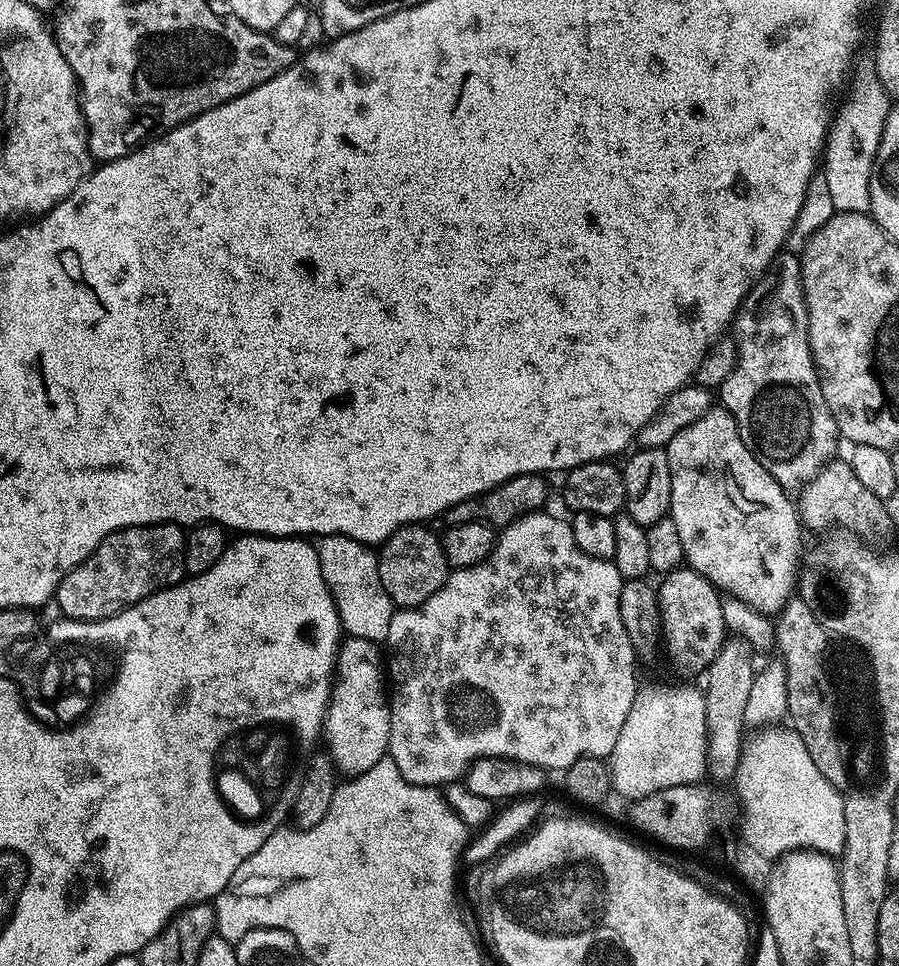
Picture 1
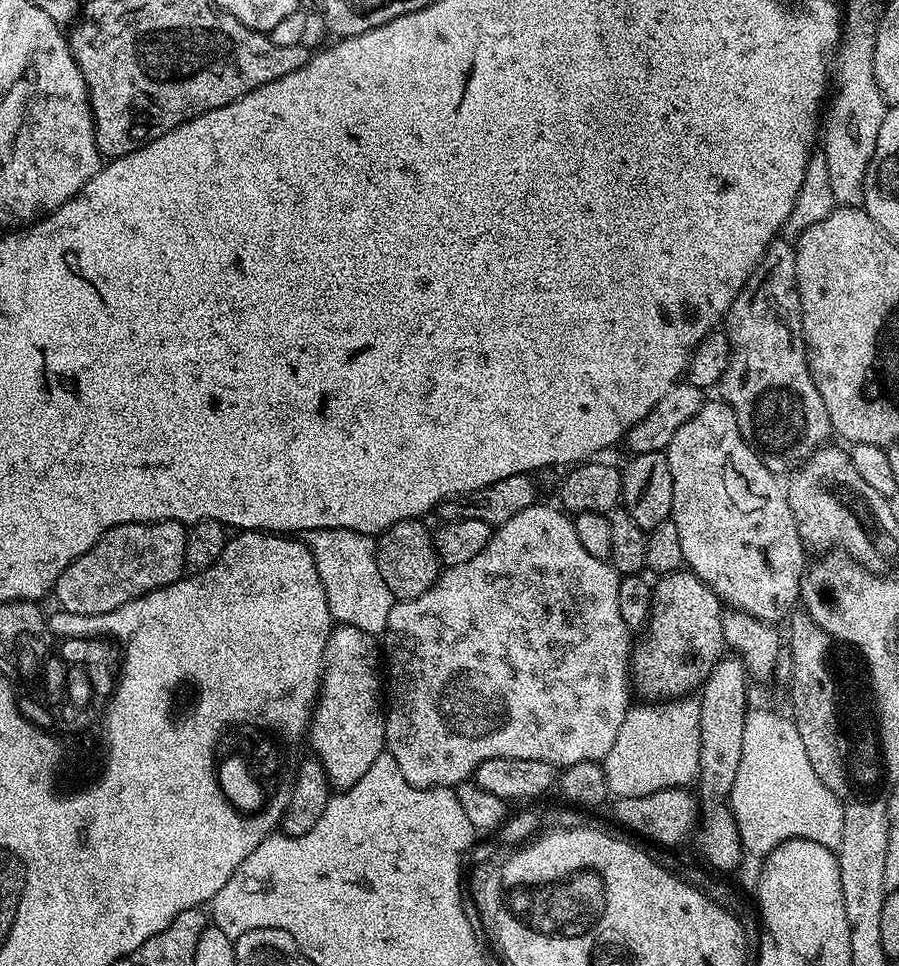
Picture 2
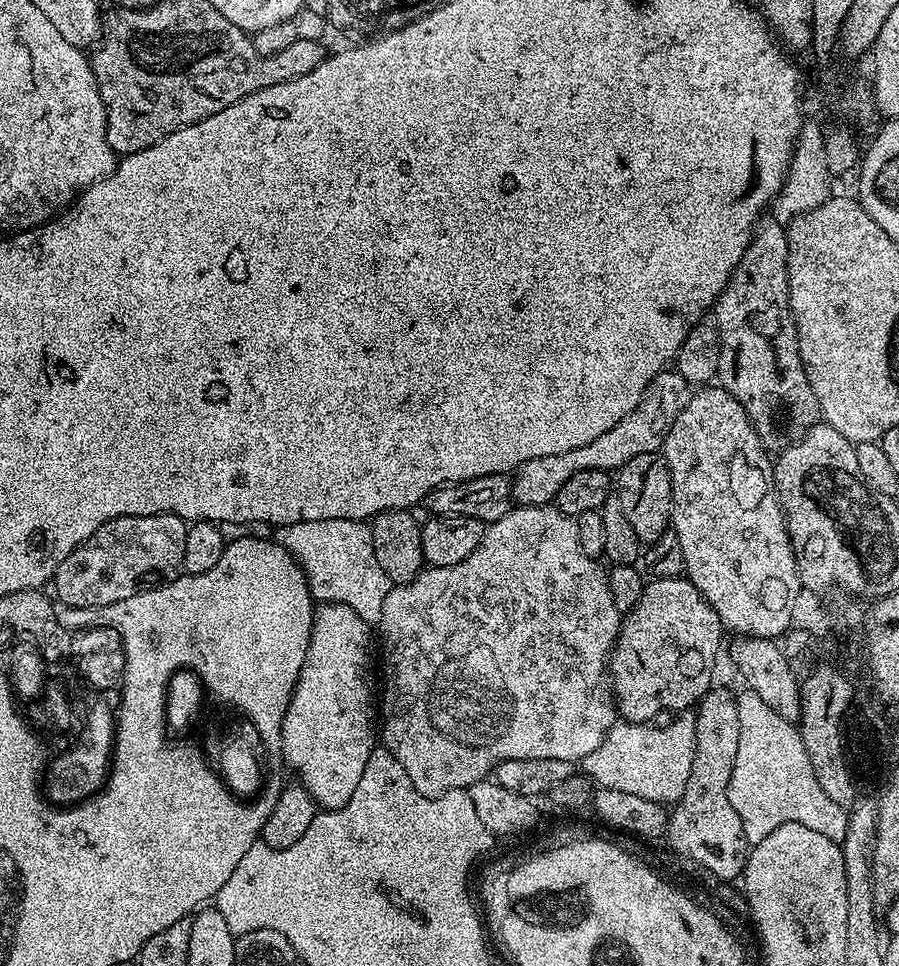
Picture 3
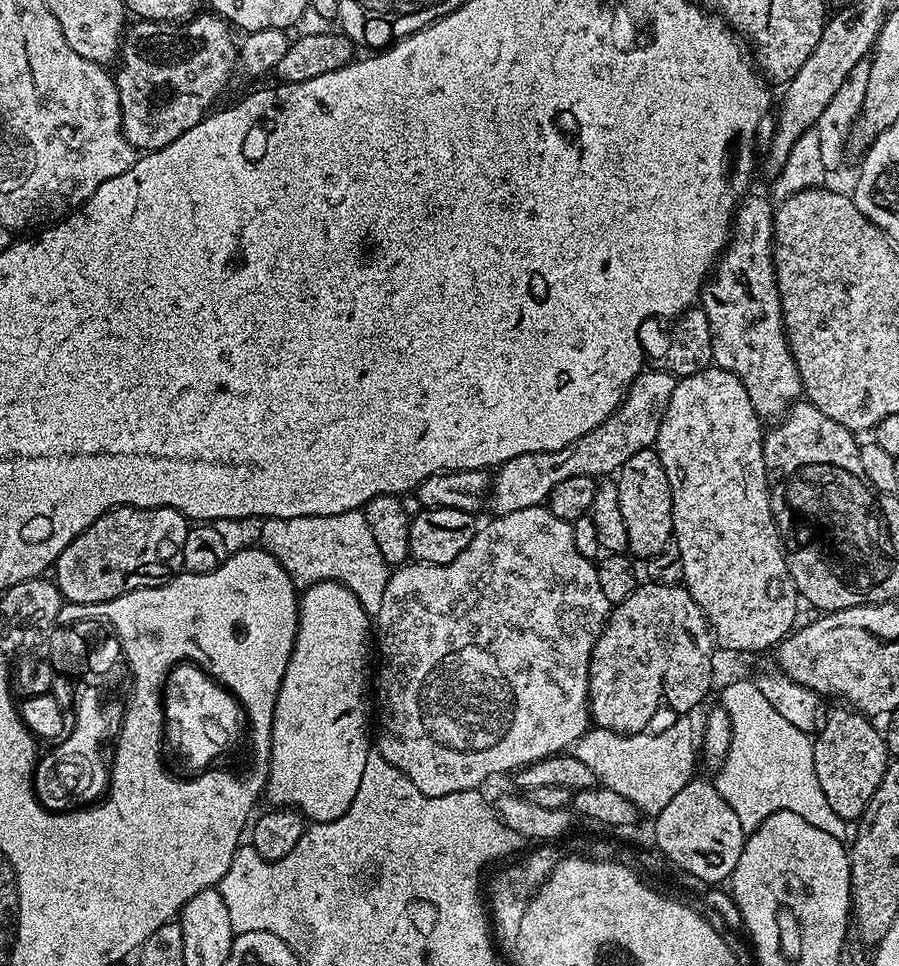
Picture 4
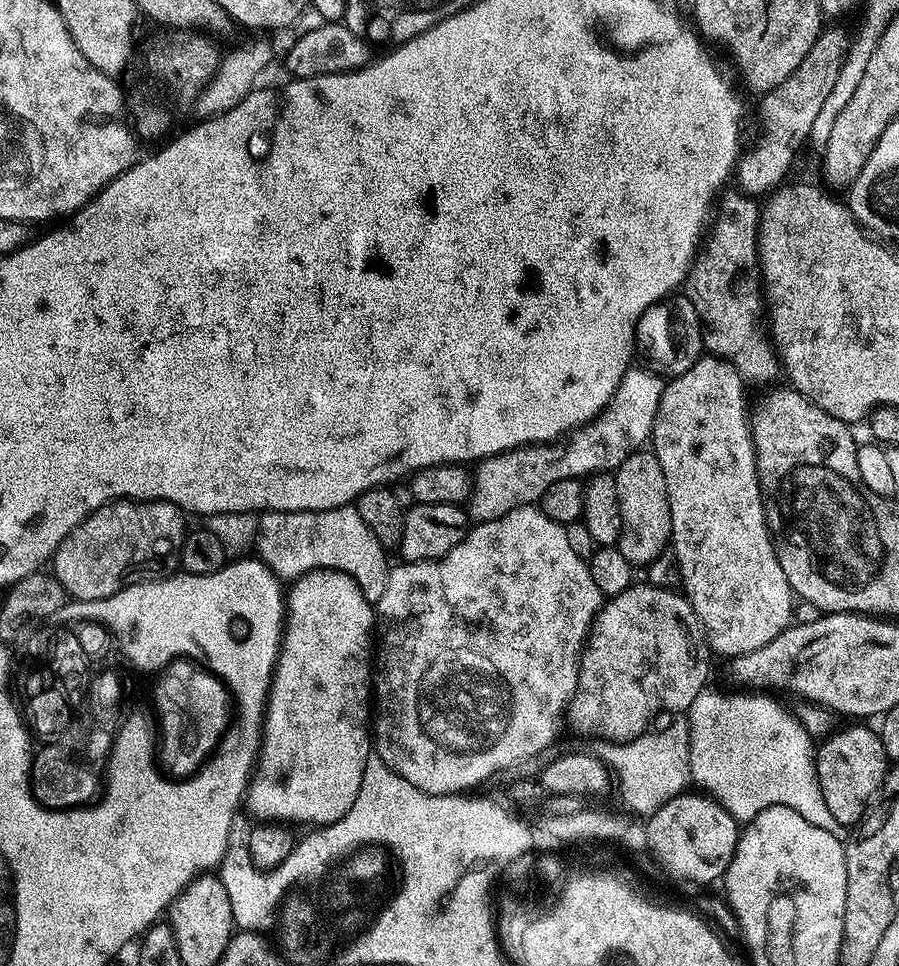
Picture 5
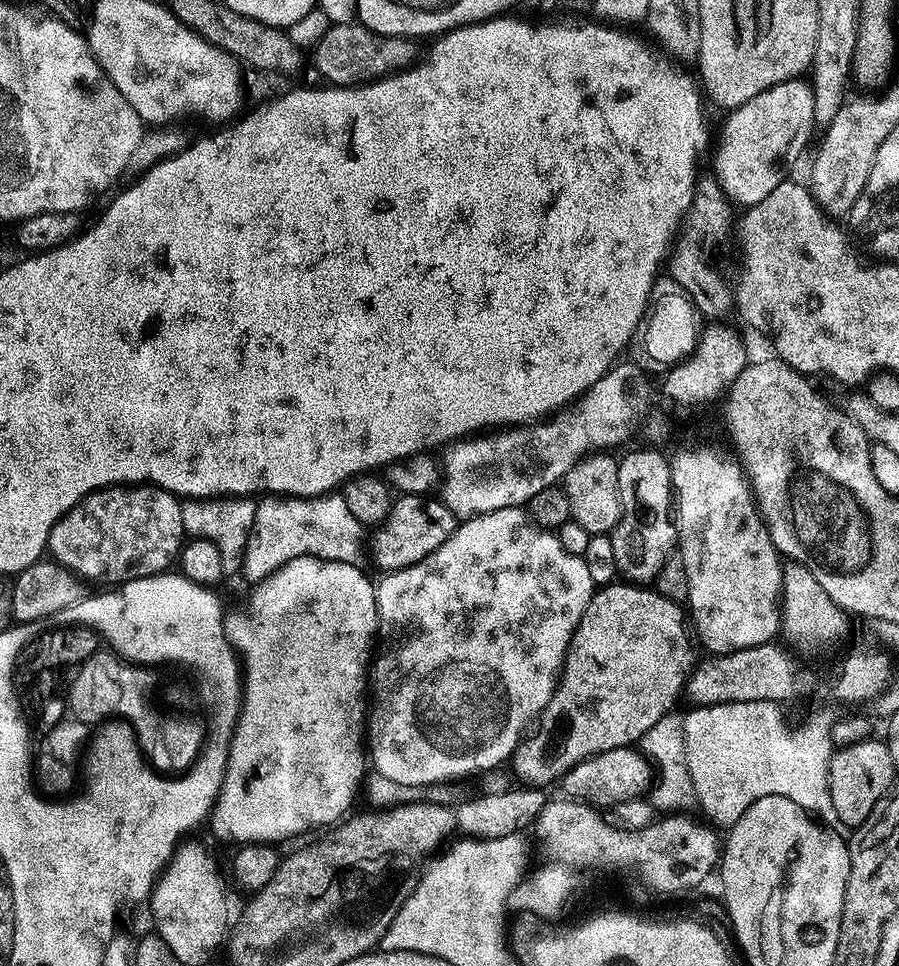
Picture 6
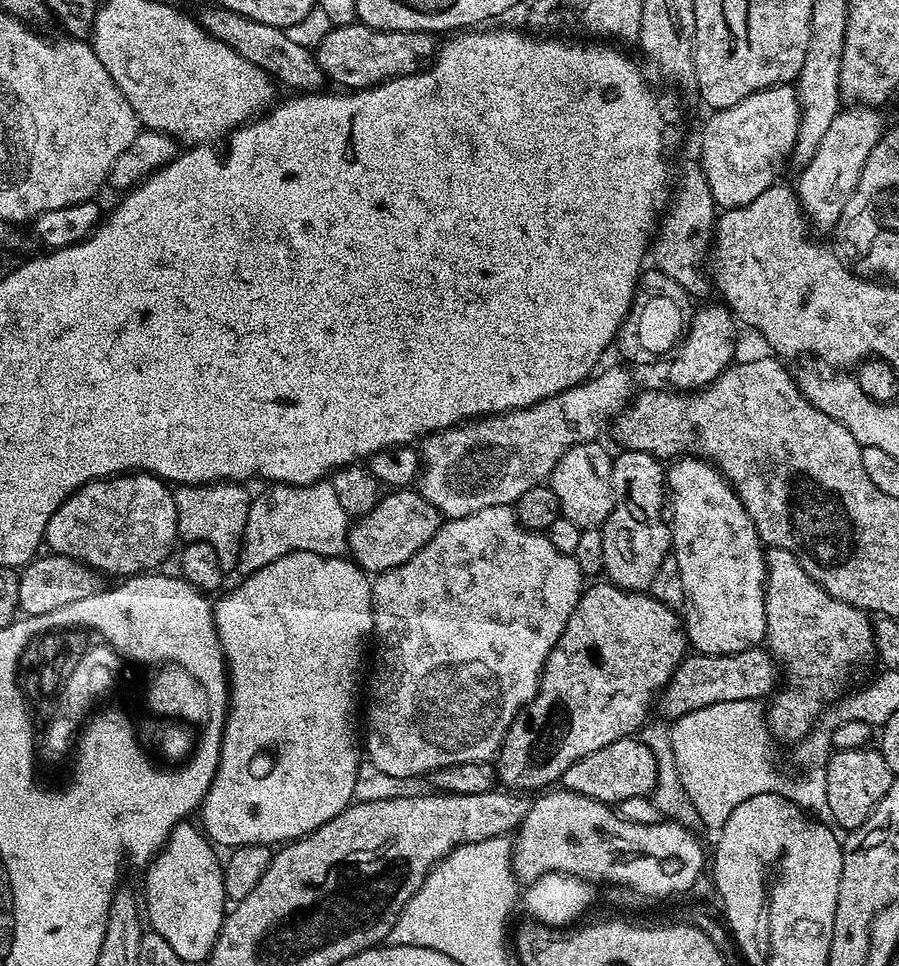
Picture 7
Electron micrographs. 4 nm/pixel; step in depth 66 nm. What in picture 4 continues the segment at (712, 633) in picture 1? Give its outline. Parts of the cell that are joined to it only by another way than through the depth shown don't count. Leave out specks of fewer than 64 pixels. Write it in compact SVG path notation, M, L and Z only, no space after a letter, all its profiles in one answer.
M655 582L641 583L620 604L615 605L609 611L608 620L600 632L598 642L592 651L590 658L590 670L588 671L588 714L591 723L597 728L608 728L611 732L621 732L624 736L631 736L634 732L643 732L649 727L648 724L656 716L656 711L663 704L669 704L676 711L676 714L688 714L691 708L696 708L708 696L712 688L712 648L714 649L714 637L708 626L708 619L702 614L698 602L690 595L687 588L680 584L657 584Z

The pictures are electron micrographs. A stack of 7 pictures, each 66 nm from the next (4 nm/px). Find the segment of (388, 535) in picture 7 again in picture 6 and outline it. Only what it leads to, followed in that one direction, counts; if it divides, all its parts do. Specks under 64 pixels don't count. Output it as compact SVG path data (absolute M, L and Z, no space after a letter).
M401 495L393 503L391 514L384 524L371 533L370 546L374 548L376 564L384 572L396 572L414 562L422 562L426 554L434 554L450 534L454 534L458 517L443 502L443 499L432 500L428 496Z

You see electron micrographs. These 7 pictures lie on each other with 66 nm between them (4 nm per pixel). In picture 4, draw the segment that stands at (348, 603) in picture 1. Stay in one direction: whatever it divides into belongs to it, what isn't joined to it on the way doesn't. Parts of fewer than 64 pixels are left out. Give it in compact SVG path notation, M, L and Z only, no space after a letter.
M363 511L265 519L259 543L291 574L293 581L307 586L319 580L337 580L360 598L369 614L382 610L382 594L386 594L390 566L374 543L374 534Z

